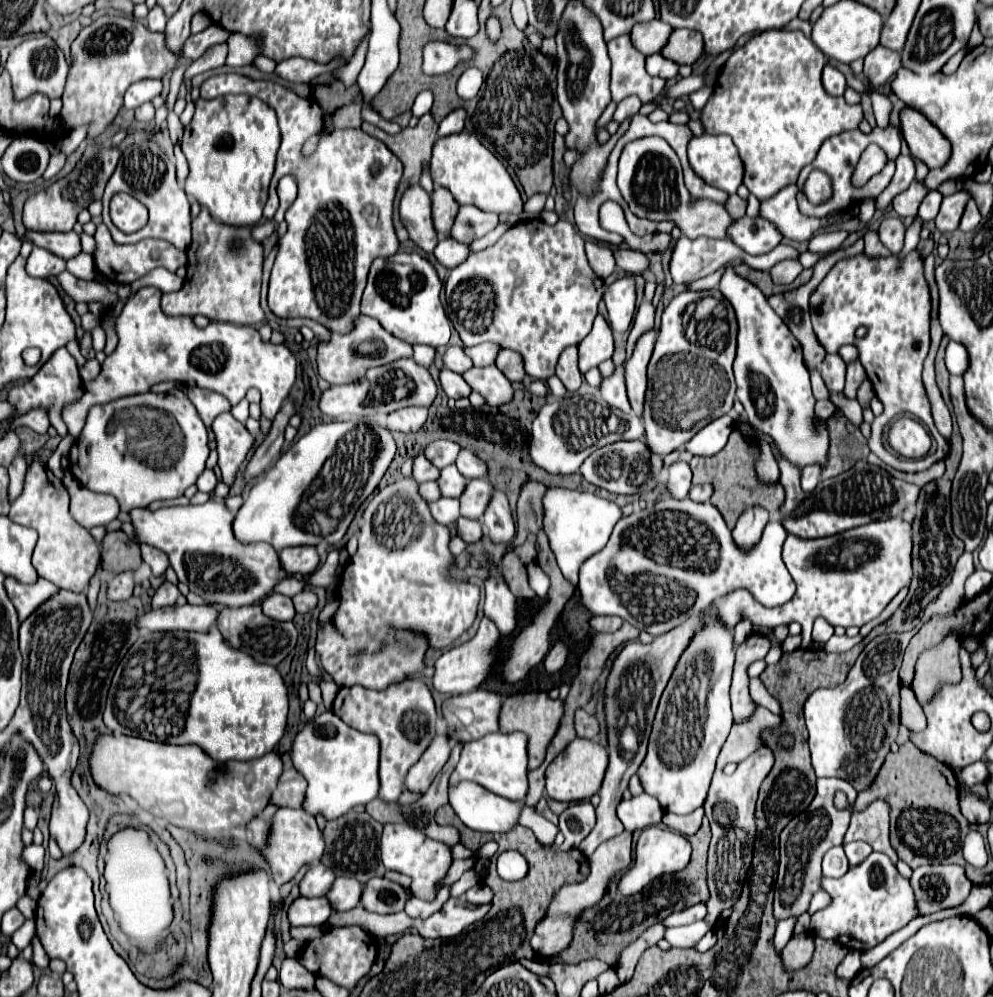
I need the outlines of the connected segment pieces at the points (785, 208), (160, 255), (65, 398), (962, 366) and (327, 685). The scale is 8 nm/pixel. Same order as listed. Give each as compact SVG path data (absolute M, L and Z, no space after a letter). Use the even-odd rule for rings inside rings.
M790 184L786 188L782 188L778 194L774 194L772 198L760 202L760 218L772 222L776 226L776 230L788 240L808 242L810 236L814 236L816 232L830 226L836 218L842 216L838 212L838 214L830 214L822 220L804 218L796 206L796 194L798 194L798 186Z
M104 224L98 226L96 230L96 252L94 252L94 264L100 274L104 274L108 280L116 284L130 284L142 276L146 276L150 270L164 266L170 272L176 272L176 268L186 266L184 252L174 248L170 242L158 242L158 240L142 240L138 244L112 244L112 236ZM114 272L114 278L112 278Z
M58 348L58 350L50 356L50 360L44 362L42 368L40 368L26 384L16 386L16 388L10 390L8 402L18 408L18 414L26 414L26 412L32 410L32 408L46 406L46 408L50 410L50 412L48 412L48 414L50 414L50 424L58 430L60 436L66 436L66 434L68 434L68 428L66 428L66 424L64 424L64 420L62 420L62 410L64 410L68 404L80 400L82 394L84 394L84 384L82 384L82 380L80 380L80 376L78 376L78 364L76 364L76 360L70 356L70 352L68 352L66 348Z
M948 342L946 346L946 368L950 374L964 374L968 366L968 354L964 354L964 348L958 344L958 342Z
M328 678L320 679L317 683L321 689L323 705L326 709L331 709L334 699L340 689L339 686Z

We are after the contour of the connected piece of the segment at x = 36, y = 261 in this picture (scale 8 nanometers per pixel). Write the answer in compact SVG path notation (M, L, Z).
M34 248L30 258L28 258L26 270L32 276L48 278L48 276L56 276L62 270L66 270L66 260L48 252L48 250L44 250L44 248Z

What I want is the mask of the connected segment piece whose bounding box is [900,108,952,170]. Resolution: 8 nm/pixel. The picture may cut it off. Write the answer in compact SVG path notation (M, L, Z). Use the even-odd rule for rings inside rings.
M904 108L900 112L900 126L912 156L924 162L930 170L942 168L944 162L948 162L952 152L950 142L924 114Z

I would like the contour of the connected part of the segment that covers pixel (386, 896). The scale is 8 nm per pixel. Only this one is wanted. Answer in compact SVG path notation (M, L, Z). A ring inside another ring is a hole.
M370 878L362 888L360 904L368 912L376 914L394 914L402 912L406 900L410 894L396 882L390 882L386 878Z

